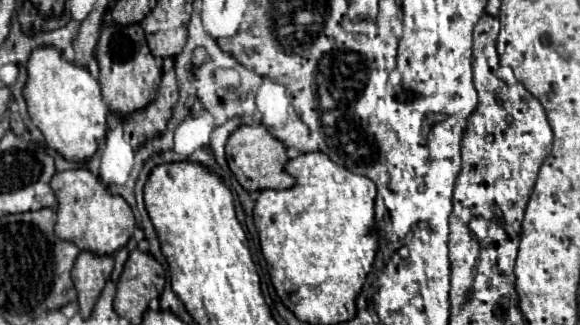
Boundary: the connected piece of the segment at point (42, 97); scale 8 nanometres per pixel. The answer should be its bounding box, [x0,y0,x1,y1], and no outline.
[24,49,108,163]

